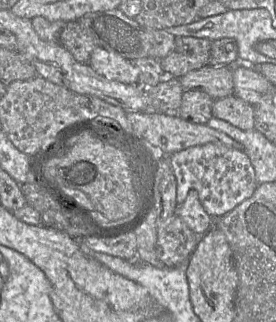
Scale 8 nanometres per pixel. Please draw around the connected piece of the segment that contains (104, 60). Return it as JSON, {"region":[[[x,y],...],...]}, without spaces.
{"region":[[[96,46],[89,65],[101,76],[125,84],[139,84],[139,71],[132,62],[120,54]]]}

